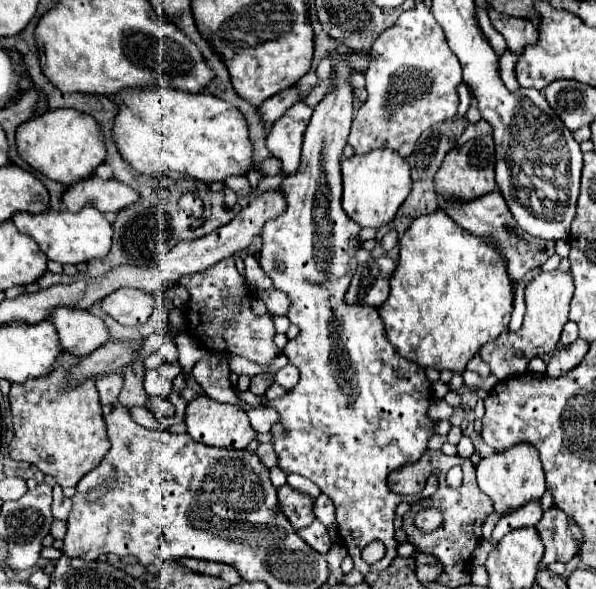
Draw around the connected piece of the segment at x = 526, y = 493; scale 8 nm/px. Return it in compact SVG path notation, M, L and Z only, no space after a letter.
M520 442L510 446L504 452L494 452L490 456L484 456L476 464L476 478L478 478L480 490L492 498L494 510L498 512L512 512L534 498L542 498L546 490L538 450L528 442Z

